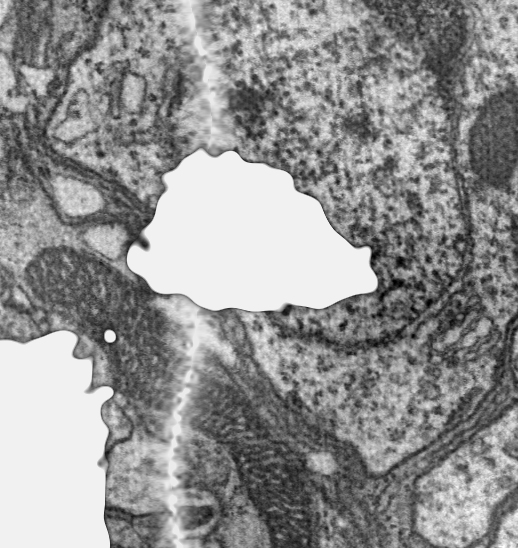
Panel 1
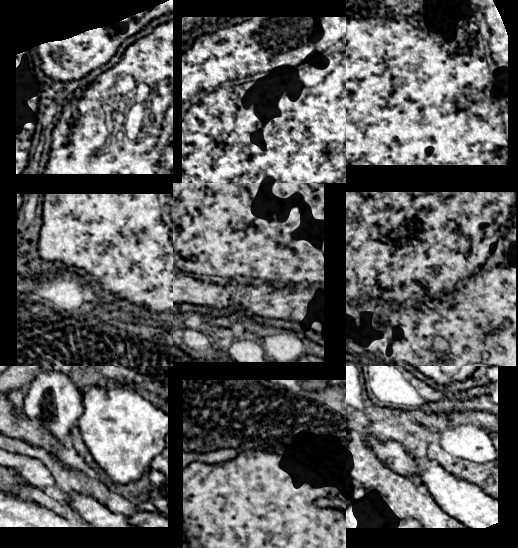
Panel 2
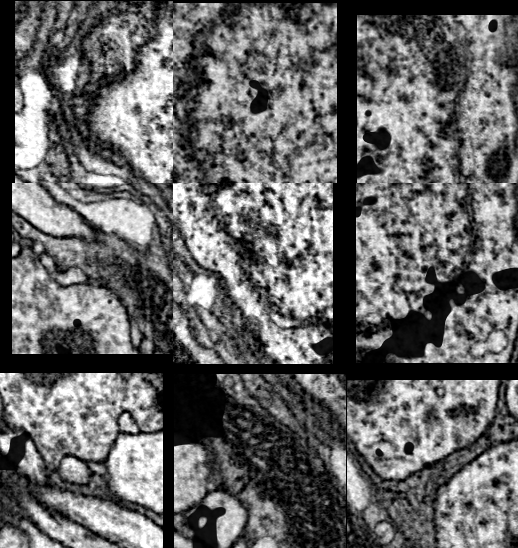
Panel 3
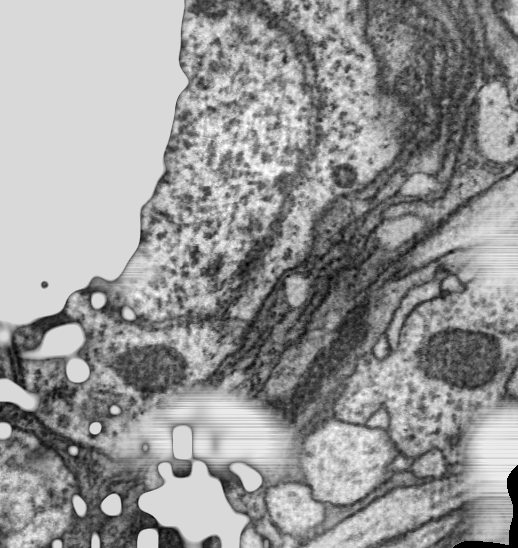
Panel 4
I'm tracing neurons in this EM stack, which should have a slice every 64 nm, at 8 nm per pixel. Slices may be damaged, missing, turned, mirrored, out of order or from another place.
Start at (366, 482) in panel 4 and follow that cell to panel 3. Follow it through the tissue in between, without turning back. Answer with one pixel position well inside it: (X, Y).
(157, 470)

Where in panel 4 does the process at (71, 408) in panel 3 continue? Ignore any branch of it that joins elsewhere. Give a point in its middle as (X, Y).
(455, 353)

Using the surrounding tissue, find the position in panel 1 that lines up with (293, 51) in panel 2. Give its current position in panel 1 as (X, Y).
(469, 146)

